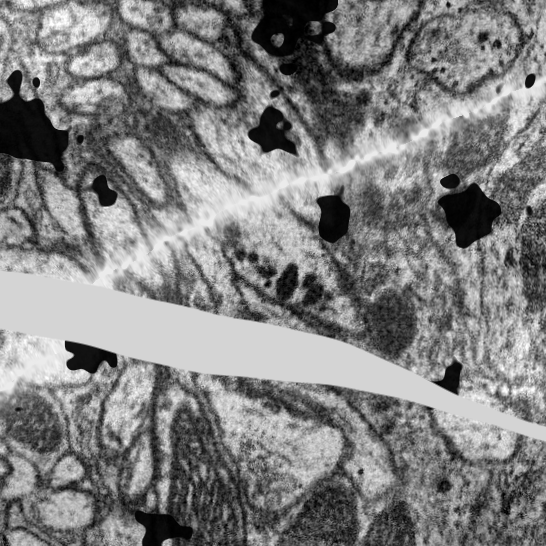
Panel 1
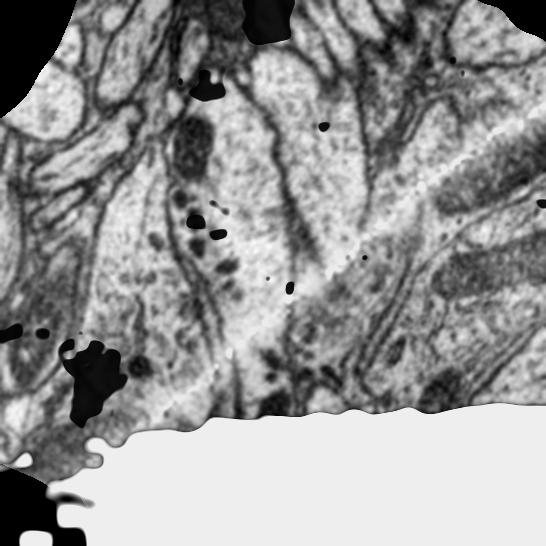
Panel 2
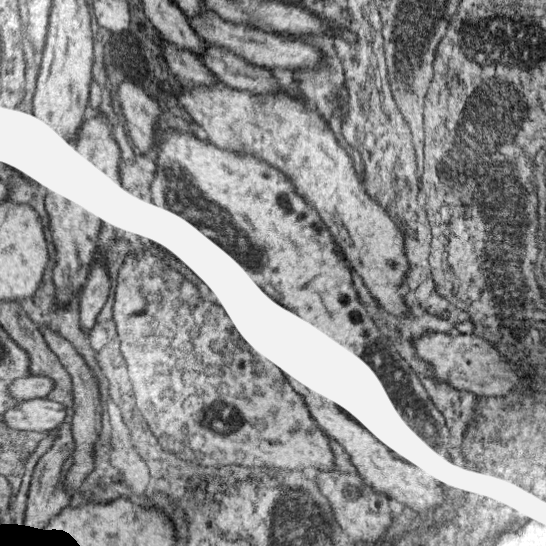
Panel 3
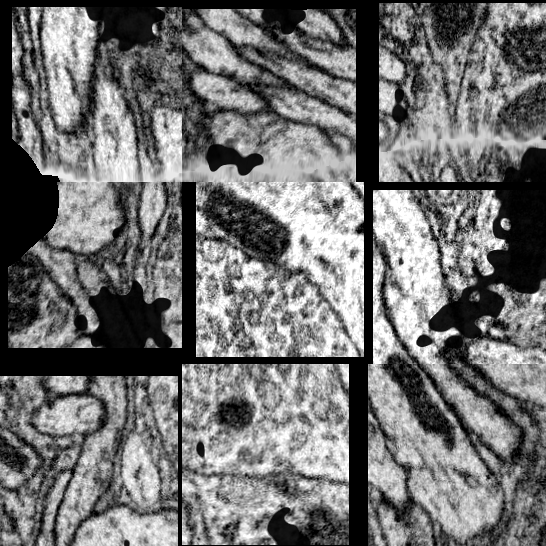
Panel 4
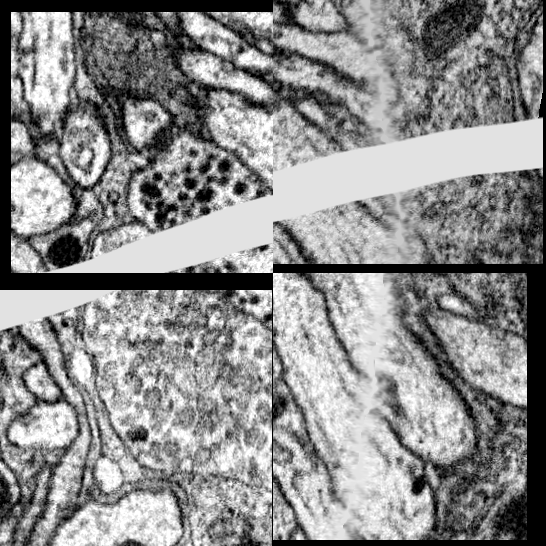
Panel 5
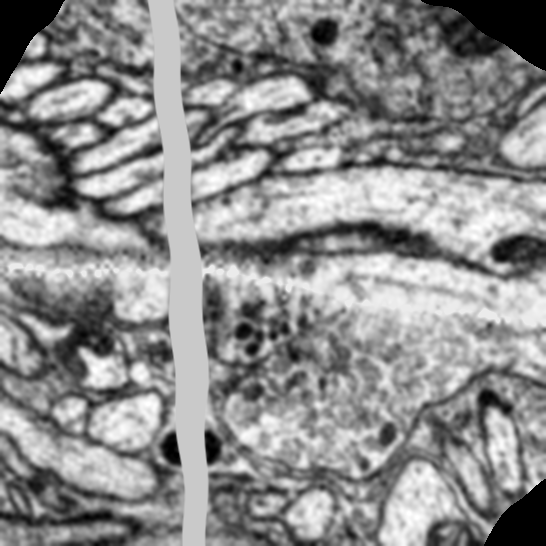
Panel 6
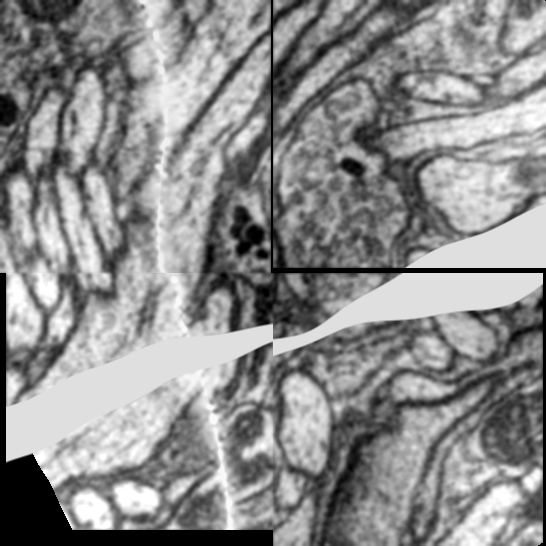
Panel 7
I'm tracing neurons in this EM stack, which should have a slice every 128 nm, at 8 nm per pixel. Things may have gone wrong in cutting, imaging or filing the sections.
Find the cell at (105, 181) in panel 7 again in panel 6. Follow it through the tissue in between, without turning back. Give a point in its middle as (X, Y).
(237, 167)

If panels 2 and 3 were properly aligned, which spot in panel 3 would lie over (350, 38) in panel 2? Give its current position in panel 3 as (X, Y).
(216, 19)

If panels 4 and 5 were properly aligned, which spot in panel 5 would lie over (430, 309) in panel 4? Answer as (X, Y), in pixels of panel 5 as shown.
(351, 288)

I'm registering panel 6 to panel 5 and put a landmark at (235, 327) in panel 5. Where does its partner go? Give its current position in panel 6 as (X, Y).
(349, 331)

